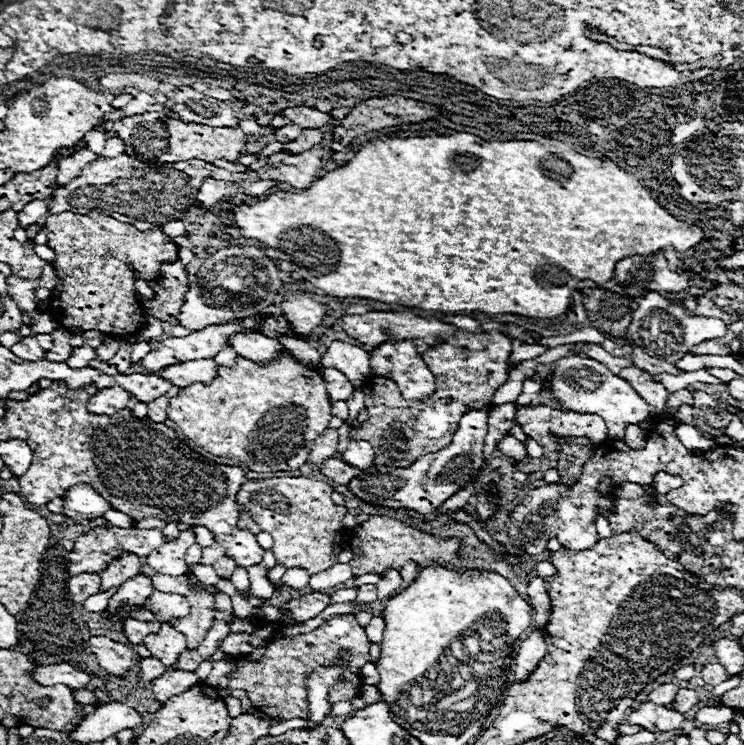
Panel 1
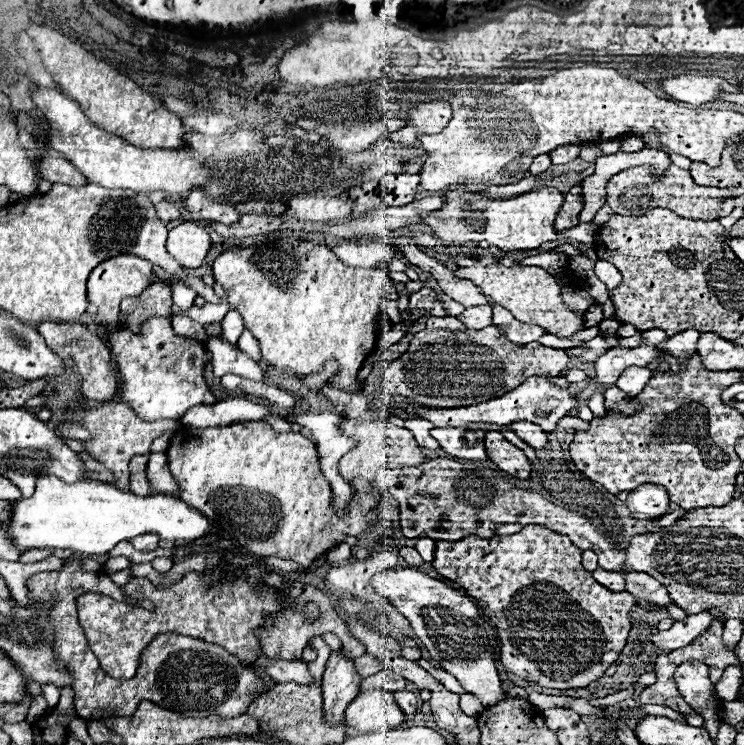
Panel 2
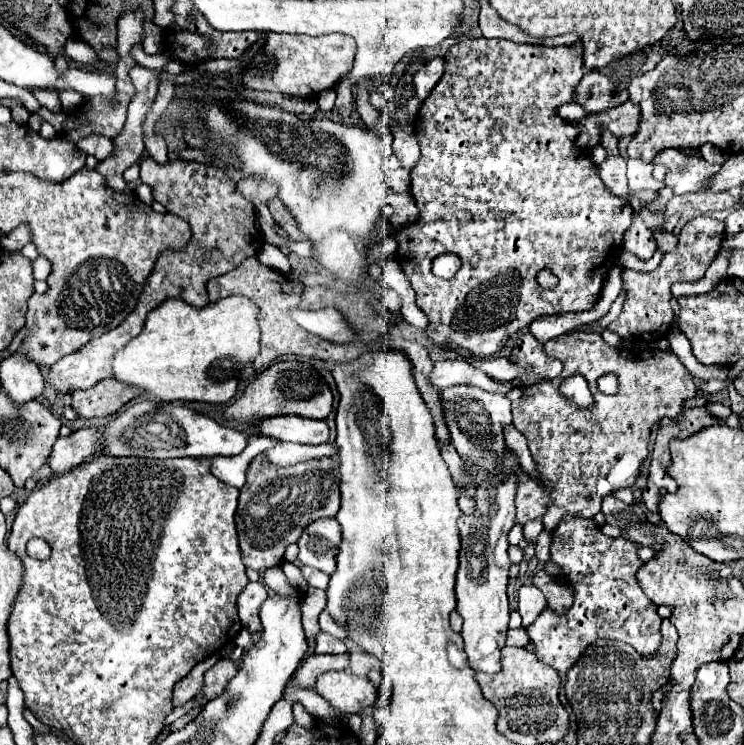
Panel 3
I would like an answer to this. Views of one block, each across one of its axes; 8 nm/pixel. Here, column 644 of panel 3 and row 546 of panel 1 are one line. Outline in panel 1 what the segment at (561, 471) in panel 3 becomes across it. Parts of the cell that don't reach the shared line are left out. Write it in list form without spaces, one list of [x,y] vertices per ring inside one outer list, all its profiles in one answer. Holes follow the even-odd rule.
[[[370,516],[366,522],[362,522],[360,526],[354,528],[354,536],[360,542],[350,542],[350,550],[354,554],[350,568],[354,576],[362,576],[362,574],[382,574],[388,568],[396,568],[400,570],[404,562],[412,560],[420,566],[424,566],[424,562],[432,562],[432,560],[446,560],[450,564],[454,564],[458,560],[458,548],[460,542],[456,538],[448,538],[448,540],[438,540],[426,532],[418,532],[410,526],[406,526],[400,520],[388,518],[388,516]]]

